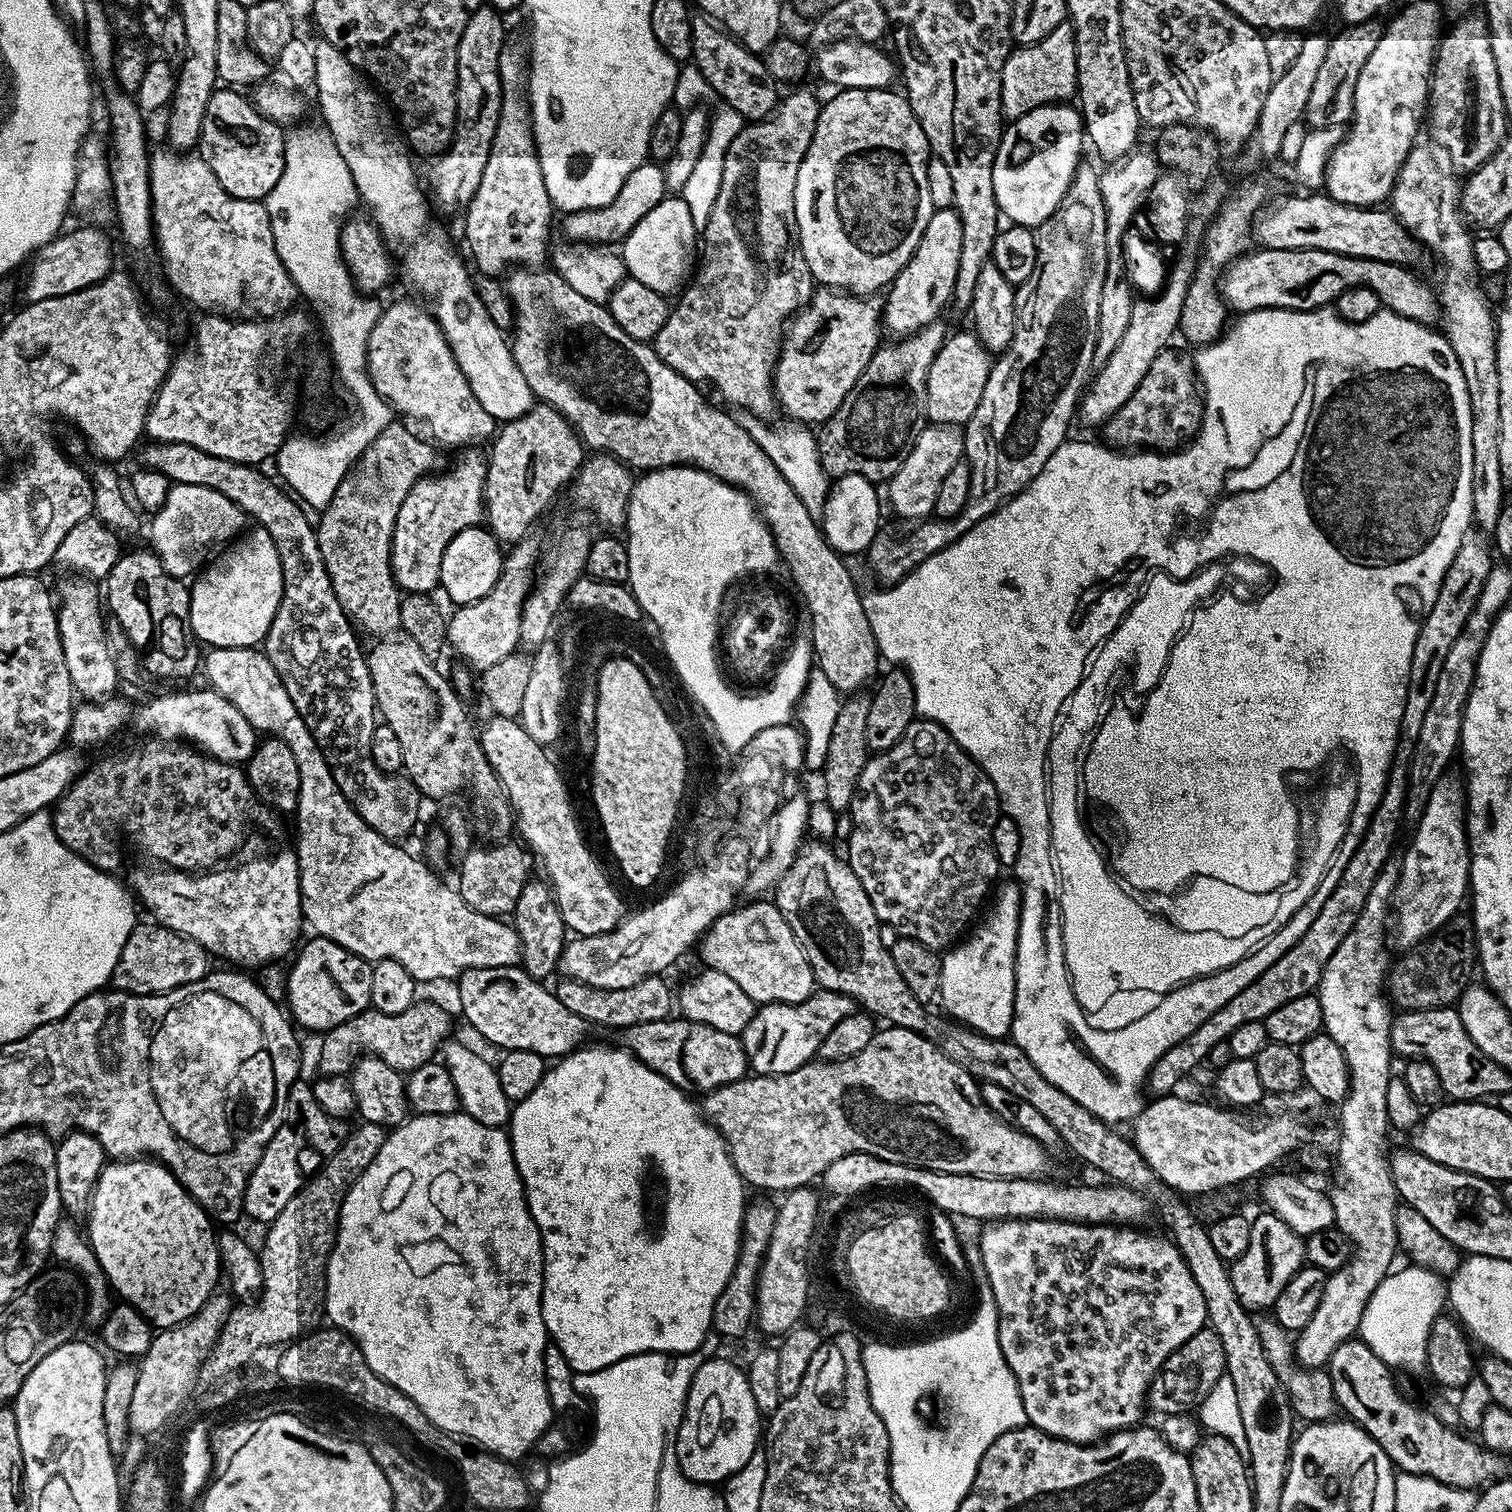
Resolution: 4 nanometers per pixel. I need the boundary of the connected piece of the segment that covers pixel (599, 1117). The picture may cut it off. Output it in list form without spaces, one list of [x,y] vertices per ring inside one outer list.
[[[581,1046],[568,1053],[567,1056],[559,1057],[555,1061],[556,1064],[545,1071],[543,1078],[538,1082],[538,1086],[530,1091],[526,1098],[515,1101],[514,1107],[511,1109],[510,1119],[510,1139],[512,1141],[512,1153],[514,1154],[514,1162],[518,1166],[518,1174],[520,1181],[524,1184],[524,1197],[528,1203],[530,1214],[534,1218],[534,1222],[540,1231],[540,1241],[544,1247],[544,1293],[542,1294],[542,1318],[544,1325],[548,1331],[548,1338],[551,1343],[556,1345],[558,1350],[562,1350],[562,1354],[566,1354],[566,1362],[570,1362],[573,1373],[577,1372],[597,1372],[603,1368],[608,1368],[614,1362],[624,1360],[628,1356],[637,1356],[643,1352],[666,1352],[675,1354],[677,1352],[692,1352],[700,1347],[702,1341],[713,1331],[712,1315],[714,1314],[714,1306],[718,1302],[718,1298],[722,1294],[722,1290],[726,1286],[726,1282],[730,1282],[732,1271],[736,1265],[736,1259],[740,1253],[740,1226],[744,1222],[744,1210],[746,1207],[746,1199],[744,1200],[744,1191],[746,1185],[743,1178],[738,1174],[738,1170],[732,1161],[732,1155],[728,1153],[728,1144],[720,1137],[720,1131],[713,1124],[709,1124],[699,1103],[696,1104],[691,1100],[689,1093],[685,1089],[678,1087],[674,1082],[670,1082],[650,1068],[646,1066],[637,1056],[632,1055],[627,1048],[617,1046],[617,1048],[588,1048],[589,1046]]]

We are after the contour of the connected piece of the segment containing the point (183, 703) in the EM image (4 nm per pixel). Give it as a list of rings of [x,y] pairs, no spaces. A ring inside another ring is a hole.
[[[211,690],[205,692],[176,692],[173,696],[160,696],[140,709],[135,709],[134,724],[148,734],[165,740],[187,742],[203,750],[213,760],[226,760],[229,764],[246,762],[258,743],[258,733],[252,723],[226,698]]]

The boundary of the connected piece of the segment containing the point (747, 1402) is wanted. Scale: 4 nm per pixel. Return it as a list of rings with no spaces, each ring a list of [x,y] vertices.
[[[713,1358],[708,1360],[694,1374],[688,1391],[688,1401],[684,1407],[684,1417],[676,1435],[676,1457],[678,1466],[687,1480],[696,1484],[709,1486],[719,1485],[729,1480],[746,1462],[750,1462],[750,1454],[762,1440],[762,1413],[754,1406],[754,1394],[750,1394],[750,1382],[747,1371],[728,1360]]]

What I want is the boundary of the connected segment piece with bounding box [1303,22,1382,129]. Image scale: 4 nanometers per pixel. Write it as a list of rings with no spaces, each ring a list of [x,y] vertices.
[[[1376,22],[1349,24],[1341,27],[1341,32],[1329,39],[1329,50],[1326,58],[1319,67],[1318,78],[1310,93],[1310,100],[1306,103],[1303,119],[1309,129],[1338,128],[1347,125],[1354,116],[1354,90],[1358,86],[1358,74],[1362,74],[1362,66],[1374,48],[1378,46],[1382,35],[1381,25]]]

